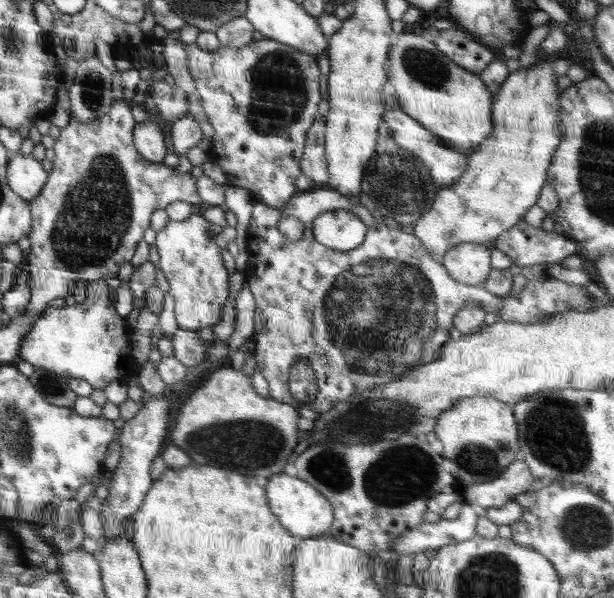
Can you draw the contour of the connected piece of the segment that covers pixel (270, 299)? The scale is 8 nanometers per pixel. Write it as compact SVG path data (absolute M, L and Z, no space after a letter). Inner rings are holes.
M331 187L297 191L285 207L279 210L257 201L252 209L247 233L246 245L250 257L244 274L245 284L254 296L254 358L258 371L268 381L269 397L289 406L299 406L299 401L294 400L289 393L288 375L292 364L304 359L315 372L318 381L315 399L304 405L318 415L329 412L339 401L347 401L351 396L359 396L372 387L391 383L391 380L398 380L409 370L439 359L443 345L450 340L449 330L453 329L453 318L457 311L471 303L482 307L486 314L495 313L498 321L524 324L534 324L555 317L557 313L587 313L596 308L589 300L590 293L585 286L567 285L546 274L538 280L528 281L521 293L509 293L505 297L489 294L484 287L454 281L439 260L431 257L413 234L389 229L381 219L373 216L373 211ZM335 210L347 210L364 221L365 239L355 249L335 251L321 245L313 237L313 220L321 213ZM282 212L285 216L299 218L305 227L304 239L289 241L278 230Z

